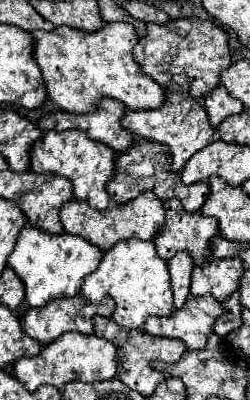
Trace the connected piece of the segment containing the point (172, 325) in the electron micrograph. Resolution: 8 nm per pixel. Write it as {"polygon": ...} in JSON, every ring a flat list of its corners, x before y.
{"polygon":[[211,295,189,297,181,309,173,309,173,315,167,317,149,317,143,323,143,329,149,335,157,337,173,337,181,339,187,349,205,347,205,337,213,331,213,319,221,315,221,303,217,303]]}

